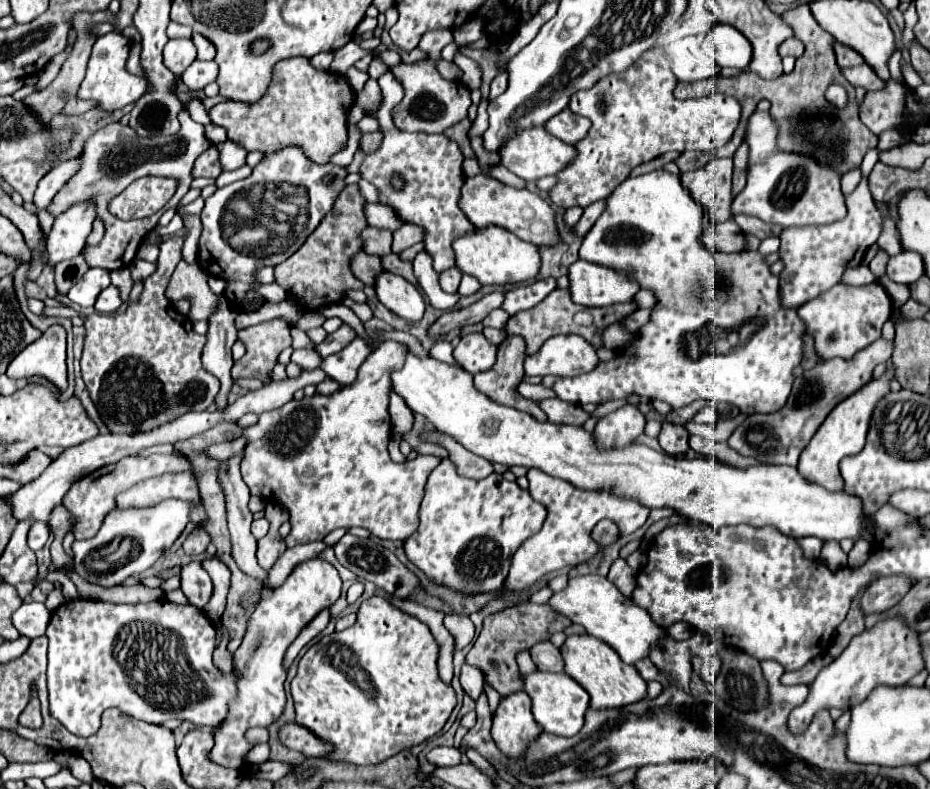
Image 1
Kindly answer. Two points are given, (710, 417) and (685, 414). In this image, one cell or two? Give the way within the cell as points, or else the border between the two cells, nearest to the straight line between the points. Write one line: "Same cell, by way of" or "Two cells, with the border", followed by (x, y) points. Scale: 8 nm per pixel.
Two cells, with the border (693, 420), (693, 416), (695, 416), (697, 412), (700, 412), (703, 408), (709, 405), (716, 408), (717, 411)

